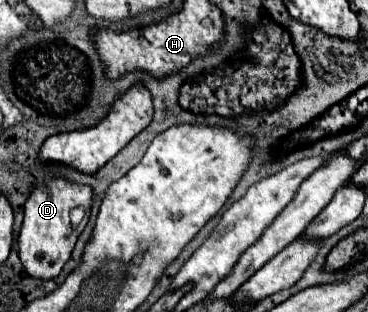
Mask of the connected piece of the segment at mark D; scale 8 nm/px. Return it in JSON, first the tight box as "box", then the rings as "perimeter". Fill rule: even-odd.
{"box":[19,178,93,280],"perimeter":[[[53,178],[39,186],[35,186],[25,202],[25,220],[23,228],[19,232],[19,256],[25,266],[25,272],[33,278],[51,280],[55,278],[63,264],[69,260],[73,246],[77,242],[77,236],[83,232],[87,224],[87,216],[79,226],[73,226],[69,220],[71,208],[83,204],[85,210],[91,210],[93,202],[93,188],[85,184],[75,184],[65,178]]]}

